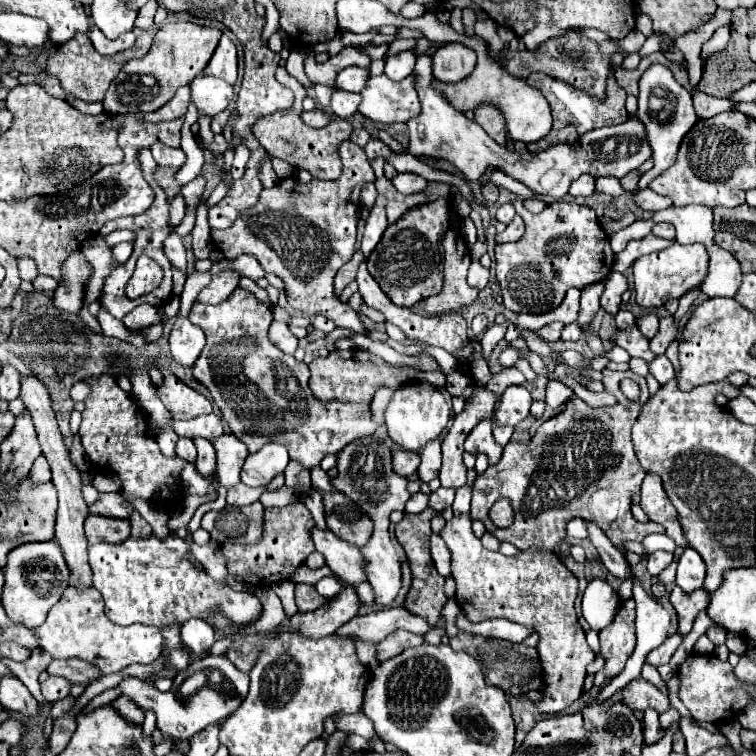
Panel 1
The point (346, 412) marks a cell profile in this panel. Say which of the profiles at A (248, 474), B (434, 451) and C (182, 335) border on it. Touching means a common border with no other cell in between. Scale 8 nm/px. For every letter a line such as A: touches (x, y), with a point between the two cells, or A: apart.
A: touches (286, 447)
B: apart
C: touches (204, 335)

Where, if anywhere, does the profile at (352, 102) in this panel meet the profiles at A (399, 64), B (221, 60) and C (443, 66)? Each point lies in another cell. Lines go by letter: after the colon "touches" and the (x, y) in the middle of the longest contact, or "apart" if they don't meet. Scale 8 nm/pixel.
A: apart
B: apart
C: apart

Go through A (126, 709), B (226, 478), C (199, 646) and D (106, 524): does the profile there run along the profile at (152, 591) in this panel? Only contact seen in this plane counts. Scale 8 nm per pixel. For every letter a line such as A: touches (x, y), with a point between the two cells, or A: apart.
A: apart
B: apart
C: touches (194, 617)
D: touches (109, 543)

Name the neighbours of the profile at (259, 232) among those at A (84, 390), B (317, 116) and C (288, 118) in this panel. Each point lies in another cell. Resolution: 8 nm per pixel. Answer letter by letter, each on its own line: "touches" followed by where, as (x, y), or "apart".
A: apart
B: apart
C: touches (341, 162)

